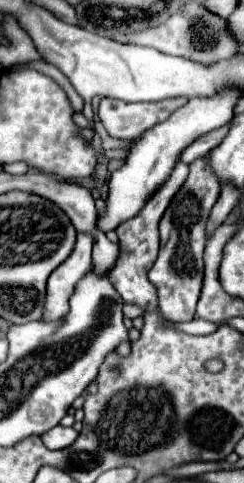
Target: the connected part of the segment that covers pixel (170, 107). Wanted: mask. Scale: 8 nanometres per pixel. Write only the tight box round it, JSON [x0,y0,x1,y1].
[98,98,186,140]

